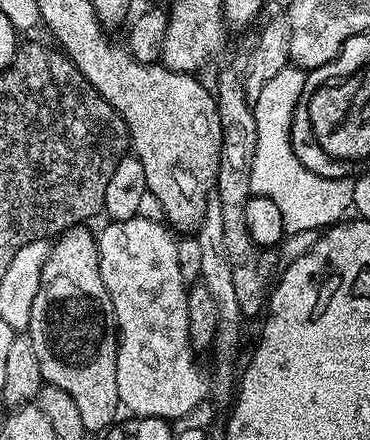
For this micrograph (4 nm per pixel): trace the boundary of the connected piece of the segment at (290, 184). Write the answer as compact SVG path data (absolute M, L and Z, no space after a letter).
M298 67L277 71L253 102L257 119L257 151L251 164L251 192L256 197L273 199L274 205L281 211L281 219L285 219L288 234L326 230L339 224L353 209L354 180L322 177L309 171L299 162L296 146L291 146L295 109L303 100L306 78L307 73Z

